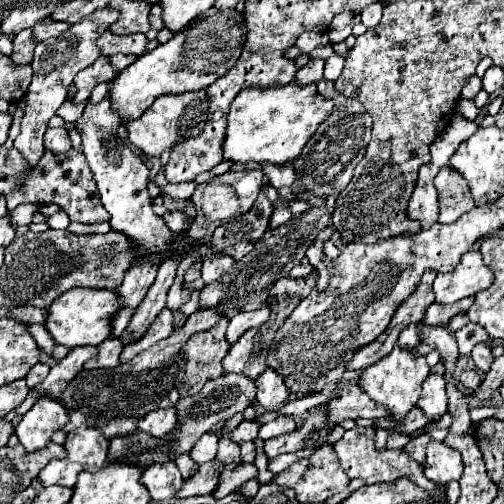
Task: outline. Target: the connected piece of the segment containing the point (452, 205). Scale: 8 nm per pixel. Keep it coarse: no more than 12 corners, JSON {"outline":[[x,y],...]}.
{"outline":[[451,166],[435,176],[441,222],[455,222],[475,204],[467,180]]}

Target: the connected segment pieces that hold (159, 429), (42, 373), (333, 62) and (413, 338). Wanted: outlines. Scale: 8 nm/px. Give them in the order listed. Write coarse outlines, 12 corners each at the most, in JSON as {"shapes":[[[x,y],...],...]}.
{"shapes":[[[175,408],[153,410],[137,424],[155,438],[175,430]],[[35,364],[25,376],[27,386],[35,388],[45,380],[49,366]],[[337,54],[325,62],[325,78],[335,82],[344,59]],[[409,324],[399,334],[403,348],[421,344],[419,324]]]}

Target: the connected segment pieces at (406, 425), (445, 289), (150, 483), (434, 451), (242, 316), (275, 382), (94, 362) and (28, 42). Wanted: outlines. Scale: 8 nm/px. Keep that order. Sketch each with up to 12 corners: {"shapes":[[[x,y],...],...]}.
{"shapes":[[[414,406],[399,431],[410,434],[428,424],[428,417]],[[479,250],[457,268],[437,274],[439,304],[455,304],[489,288],[495,276]],[[175,462],[153,464],[141,484],[153,500],[175,496],[183,478]],[[443,442],[427,446],[425,476],[449,484],[463,474],[459,452]],[[269,306],[239,312],[229,320],[227,342],[235,344],[245,330],[263,324]],[[267,368],[257,378],[257,402],[277,410],[289,388],[275,370]],[[119,338],[99,344],[99,352],[85,362],[85,370],[119,366]],[[23,30],[13,38],[15,64],[29,64],[33,56],[31,30]]]}

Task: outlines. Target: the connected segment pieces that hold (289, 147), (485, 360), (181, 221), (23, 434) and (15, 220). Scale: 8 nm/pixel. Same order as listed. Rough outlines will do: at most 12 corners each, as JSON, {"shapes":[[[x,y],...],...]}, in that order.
{"shapes":[[[315,84],[241,90],[225,160],[297,158],[333,112]],[[477,344],[471,352],[475,366],[489,372],[493,354],[487,344]],[[167,212],[163,220],[173,232],[181,232],[185,216],[181,212]],[[39,398],[15,434],[27,452],[45,448],[67,422],[59,400]],[[21,204],[9,214],[11,226],[29,226],[37,206]]]}

